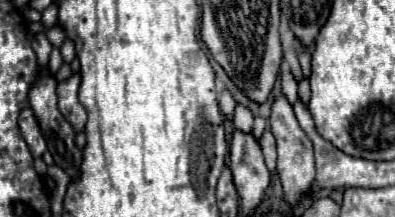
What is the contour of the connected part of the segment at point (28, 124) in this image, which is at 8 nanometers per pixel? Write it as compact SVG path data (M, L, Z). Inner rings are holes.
M29 107L21 111L21 115L19 115L19 127L21 127L21 121L23 121L23 133L21 135L23 135L25 143L29 145L31 155L33 157L41 157L43 151L47 149L47 145L45 145L45 139L41 135L41 131L39 131L37 119L35 119L35 115L33 115L33 111Z

